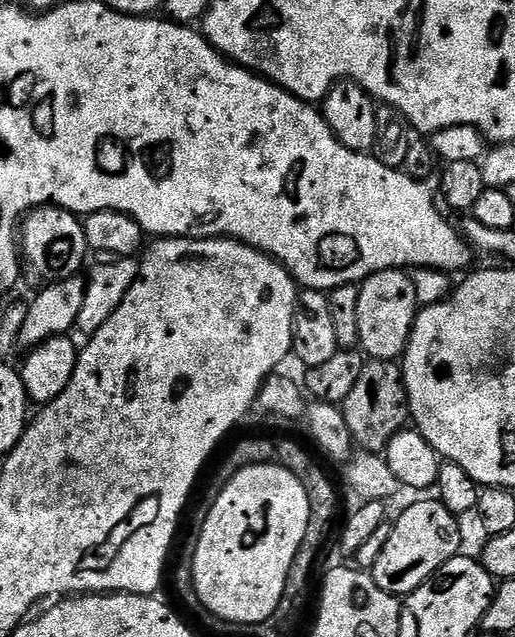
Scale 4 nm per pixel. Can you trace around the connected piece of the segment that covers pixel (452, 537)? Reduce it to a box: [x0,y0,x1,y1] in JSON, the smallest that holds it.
[371,500,461,596]

